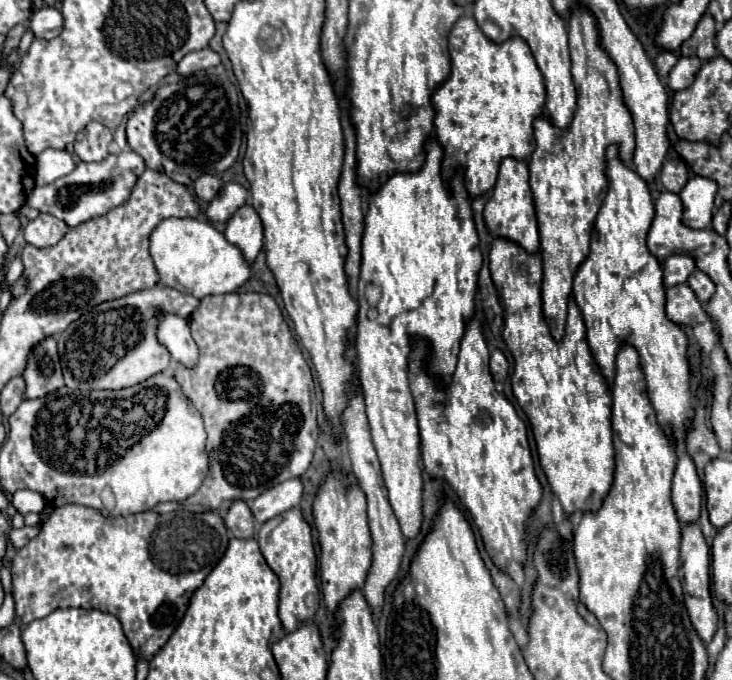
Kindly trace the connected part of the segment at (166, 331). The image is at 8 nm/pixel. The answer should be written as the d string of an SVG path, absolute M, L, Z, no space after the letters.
M160 313L158 315L158 329L156 329L158 343L168 349L174 361L192 367L198 359L198 347L190 335L190 327L186 319L180 319L178 315Z

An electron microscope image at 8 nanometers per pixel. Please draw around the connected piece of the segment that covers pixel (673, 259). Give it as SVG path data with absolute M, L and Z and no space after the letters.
M670 255L664 259L662 269L664 269L664 285L672 287L684 283L688 275L696 269L696 263L688 255Z

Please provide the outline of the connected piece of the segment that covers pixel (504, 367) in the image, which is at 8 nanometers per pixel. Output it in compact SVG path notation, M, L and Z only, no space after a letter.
M500 349L492 351L490 355L490 371L494 381L504 381L508 377L508 361Z

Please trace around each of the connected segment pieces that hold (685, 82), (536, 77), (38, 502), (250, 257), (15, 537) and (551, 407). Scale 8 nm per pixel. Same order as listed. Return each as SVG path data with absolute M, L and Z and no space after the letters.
M680 57L676 67L668 75L668 87L670 91L682 91L688 89L694 83L694 77L700 69L700 59L698 57Z
M460 17L448 33L448 49L450 49L450 75L444 83L436 87L430 101L434 107L434 131L438 141L444 147L444 173L452 173L458 167L464 167L466 189L472 197L490 191L496 183L500 161L506 157L528 159L534 151L534 133L532 121L542 113L546 101L544 77L532 59L532 51L520 37L512 37L504 43L492 43L476 25L472 17Z
M24 489L24 491L16 491L16 493L14 493L12 505L16 507L18 513L26 515L26 513L40 513L40 511L44 509L46 501L44 501L44 497L42 497L40 493Z
M244 205L236 209L232 219L226 221L224 237L228 243L238 247L248 263L256 259L262 249L262 221L252 205Z
M22 527L22 529L12 529L8 539L10 539L12 547L18 551L18 549L22 549L22 547L32 539L32 537L36 537L38 531L40 531L40 527Z
M496 237L490 249L490 273L496 289L504 299L506 311L518 311L514 315L506 313L504 323L504 341L514 355L514 377L512 389L518 405L530 419L530 427L536 439L536 449L540 457L540 467L544 469L548 483L554 495L560 499L564 513L572 515L574 511L596 511L602 505L604 495L608 493L614 477L614 449L612 449L612 429L610 429L610 407L612 393L610 385L604 379L600 367L596 365L592 351L586 341L586 327L576 307L574 297L568 307L568 329L566 335L556 341L550 335L548 323L542 313L540 303L540 283L542 283L542 253L528 253L518 243L504 237Z

